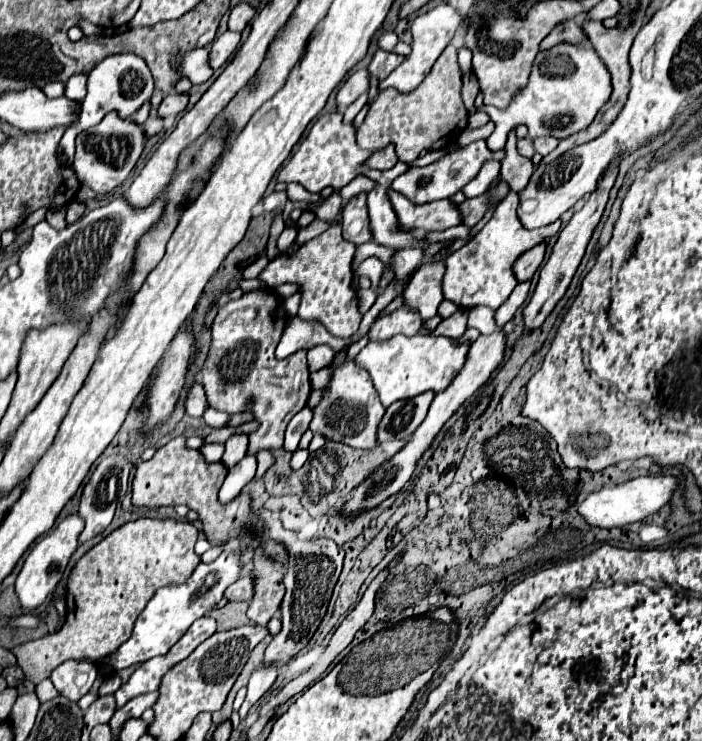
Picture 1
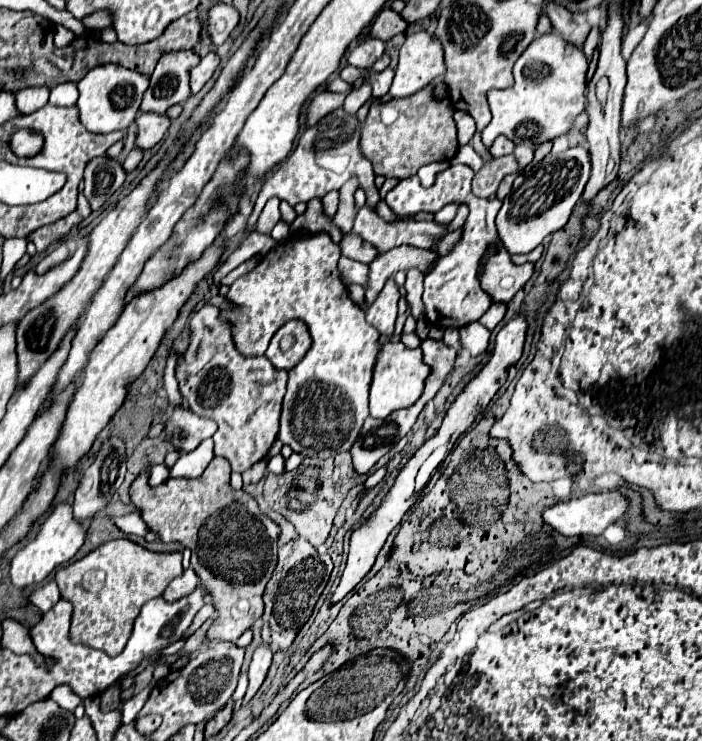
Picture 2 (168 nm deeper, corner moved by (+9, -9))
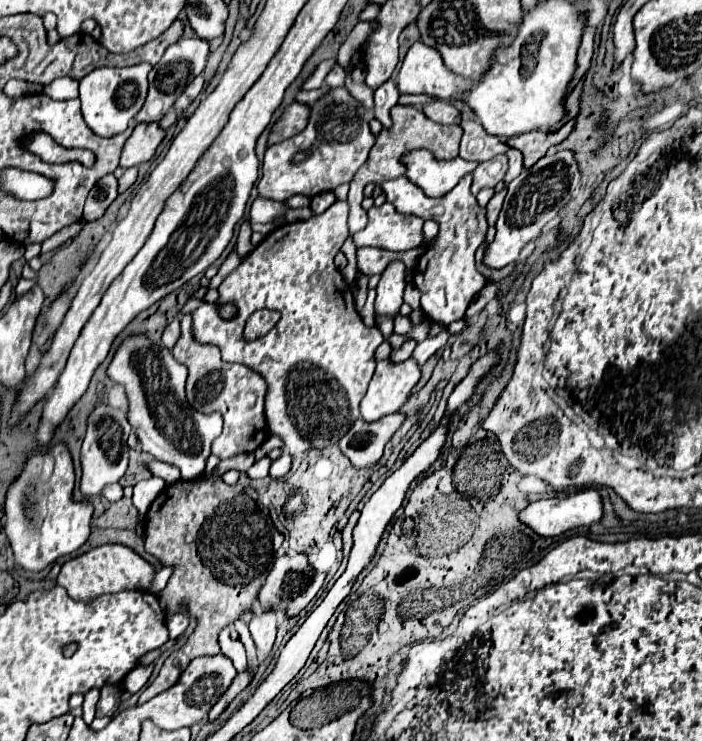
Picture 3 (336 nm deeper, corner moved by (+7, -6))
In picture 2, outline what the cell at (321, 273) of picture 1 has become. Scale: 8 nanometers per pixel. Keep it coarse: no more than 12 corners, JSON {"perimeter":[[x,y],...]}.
{"perimeter":[[328,233],[290,237],[220,309],[240,355],[290,319],[288,371],[278,439],[348,451],[368,417],[380,333]]}

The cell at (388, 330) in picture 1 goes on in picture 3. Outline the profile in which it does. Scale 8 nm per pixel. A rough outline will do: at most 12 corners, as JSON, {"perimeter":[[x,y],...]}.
{"perimeter":[[394,262],[376,286],[376,316],[396,316],[404,264]]}

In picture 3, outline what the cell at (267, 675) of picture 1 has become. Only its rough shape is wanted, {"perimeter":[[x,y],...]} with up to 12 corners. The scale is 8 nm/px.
{"perimeter":[[254,610],[250,634],[268,656],[278,630],[276,612]]}

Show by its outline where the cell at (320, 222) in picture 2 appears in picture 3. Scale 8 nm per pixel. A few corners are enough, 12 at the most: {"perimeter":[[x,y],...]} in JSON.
{"perimeter":[[332,192],[314,196],[310,202],[312,214],[326,212],[334,202]]}

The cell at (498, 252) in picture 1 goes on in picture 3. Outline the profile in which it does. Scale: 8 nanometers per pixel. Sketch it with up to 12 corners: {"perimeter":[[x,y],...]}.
{"perimeter":[[472,174],[428,198],[406,176],[382,184],[398,212],[440,224],[418,260],[424,314],[448,326],[484,286],[474,254],[486,208]]}

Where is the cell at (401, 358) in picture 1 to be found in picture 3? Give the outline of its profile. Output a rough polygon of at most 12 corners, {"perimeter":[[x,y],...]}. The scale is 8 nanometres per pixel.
{"perimeter":[[414,358],[380,360],[360,404],[366,422],[398,412],[420,380]]}

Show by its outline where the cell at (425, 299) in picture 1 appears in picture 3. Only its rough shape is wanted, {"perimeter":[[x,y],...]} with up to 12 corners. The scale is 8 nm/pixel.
{"perimeter":[[408,283],[403,295],[404,303],[412,310],[421,310],[420,292]]}

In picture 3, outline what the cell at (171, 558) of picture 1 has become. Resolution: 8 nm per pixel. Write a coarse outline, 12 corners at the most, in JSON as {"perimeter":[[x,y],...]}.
{"perimeter":[[124,544],[64,562],[58,586],[90,602],[152,590],[156,568]]}

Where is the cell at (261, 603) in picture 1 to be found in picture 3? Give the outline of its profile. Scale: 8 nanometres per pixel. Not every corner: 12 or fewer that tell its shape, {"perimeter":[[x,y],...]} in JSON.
{"perimeter":[[214,474],[170,484],[146,552],[172,578],[166,612],[198,626],[140,694],[176,684],[252,610],[276,560],[254,488]]}

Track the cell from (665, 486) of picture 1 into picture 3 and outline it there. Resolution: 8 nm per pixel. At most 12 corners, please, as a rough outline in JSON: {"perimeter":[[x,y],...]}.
{"perimeter":[[596,490],[536,500],[520,520],[536,534],[560,536],[604,514]]}

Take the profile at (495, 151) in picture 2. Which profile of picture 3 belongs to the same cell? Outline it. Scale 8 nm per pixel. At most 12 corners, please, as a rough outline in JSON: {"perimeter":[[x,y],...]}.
{"perimeter":[[462,120],[460,158],[484,162],[508,152],[508,144],[490,136],[482,124]]}

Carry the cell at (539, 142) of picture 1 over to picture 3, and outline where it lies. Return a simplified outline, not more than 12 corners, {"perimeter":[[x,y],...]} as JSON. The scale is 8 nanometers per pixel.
{"perimeter":[[516,148],[506,152],[510,168],[504,182],[508,184],[524,170],[524,156]]}

